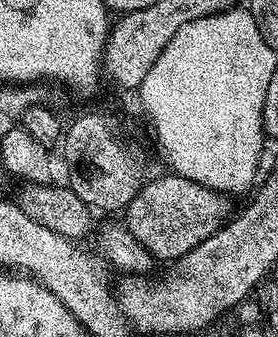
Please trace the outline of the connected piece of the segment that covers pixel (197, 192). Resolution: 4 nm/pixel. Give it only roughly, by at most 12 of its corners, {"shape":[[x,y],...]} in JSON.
{"shape":[[165,172],[123,225],[172,264],[229,221],[230,195]]}

